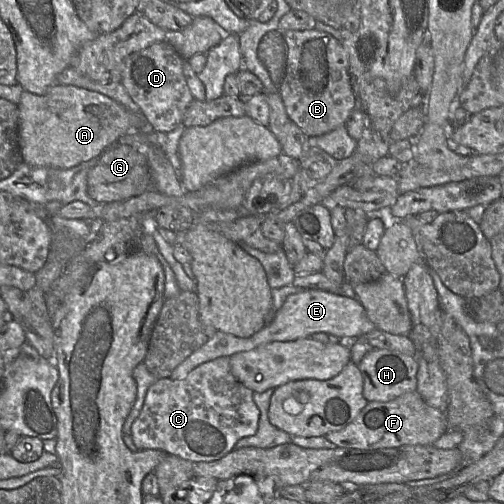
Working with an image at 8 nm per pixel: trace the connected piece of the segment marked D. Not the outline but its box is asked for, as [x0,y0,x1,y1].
[122,41,194,133]

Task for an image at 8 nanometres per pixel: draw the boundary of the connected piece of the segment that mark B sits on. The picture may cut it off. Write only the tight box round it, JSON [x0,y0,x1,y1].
[279,28,358,137]

